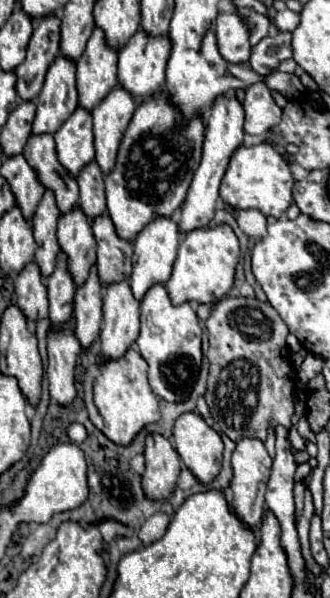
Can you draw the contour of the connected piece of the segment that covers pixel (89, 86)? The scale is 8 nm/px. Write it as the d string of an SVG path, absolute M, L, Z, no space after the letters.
M101 29L87 41L83 57L77 61L79 107L91 111L117 85L117 51L105 43Z

